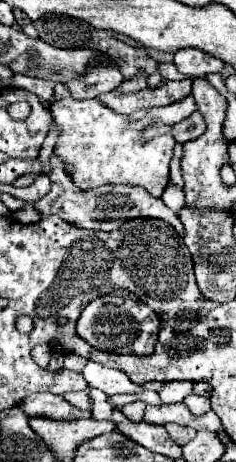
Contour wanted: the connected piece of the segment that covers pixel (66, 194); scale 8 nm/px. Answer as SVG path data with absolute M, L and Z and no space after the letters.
M55 154L51 156L51 170L49 170L49 180L51 180L51 190L47 196L43 196L41 200L37 200L33 206L41 216L59 216L65 222L77 226L77 228L89 228L89 230L103 230L103 232L111 232L117 230L123 222L139 218L139 216L147 216L147 218L159 218L169 222L181 236L185 234L183 224L179 220L179 214L169 210L163 200L153 198L147 190L139 188L139 186L123 186L123 184L109 184L109 186L101 186L95 190L77 190L77 186L71 182L71 178L67 176L67 172L63 170L63 162L61 158L57 158Z

